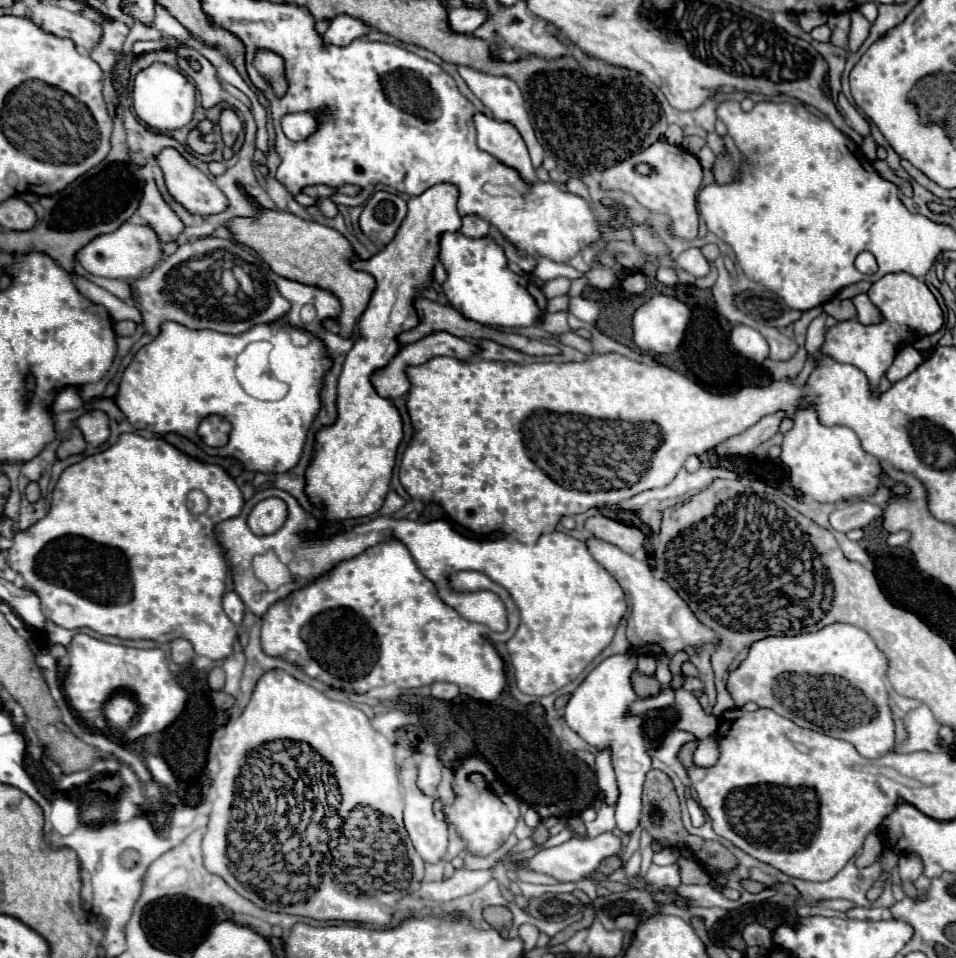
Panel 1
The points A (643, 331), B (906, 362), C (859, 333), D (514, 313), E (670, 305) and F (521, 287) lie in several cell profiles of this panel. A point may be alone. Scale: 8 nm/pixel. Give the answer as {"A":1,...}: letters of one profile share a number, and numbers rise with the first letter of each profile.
{"A":1,"B":2,"C":3,"D":4,"E":1,"F":4}

